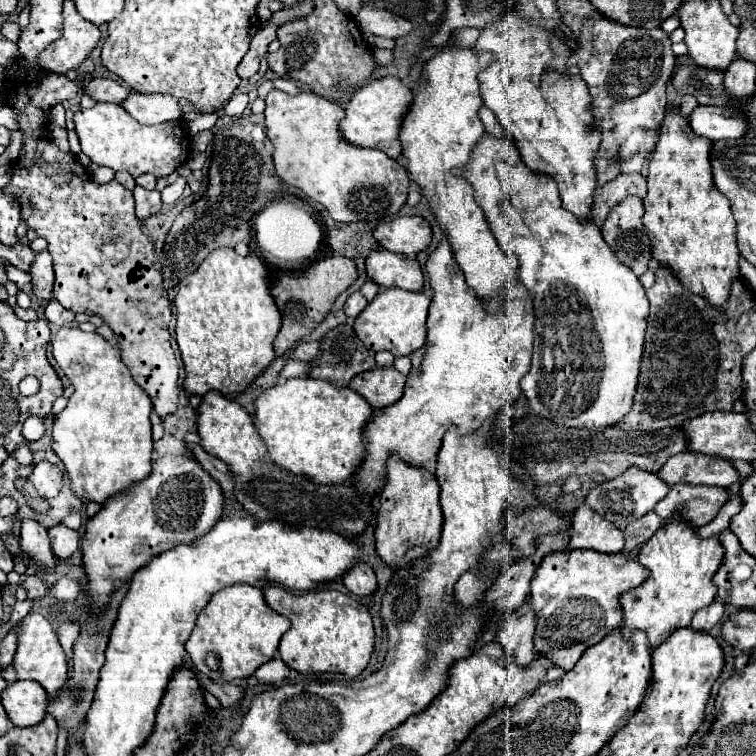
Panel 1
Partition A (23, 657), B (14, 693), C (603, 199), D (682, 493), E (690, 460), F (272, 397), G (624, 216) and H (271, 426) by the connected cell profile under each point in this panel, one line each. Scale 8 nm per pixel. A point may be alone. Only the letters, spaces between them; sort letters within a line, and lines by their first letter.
A
B
C
D
E
F H
G

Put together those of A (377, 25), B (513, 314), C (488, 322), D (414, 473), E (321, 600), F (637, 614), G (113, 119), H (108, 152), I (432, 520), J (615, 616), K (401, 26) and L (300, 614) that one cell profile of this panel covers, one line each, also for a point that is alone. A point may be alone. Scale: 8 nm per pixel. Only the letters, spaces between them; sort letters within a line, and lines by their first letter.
A K
B C
D I
E L
F
G H
J

